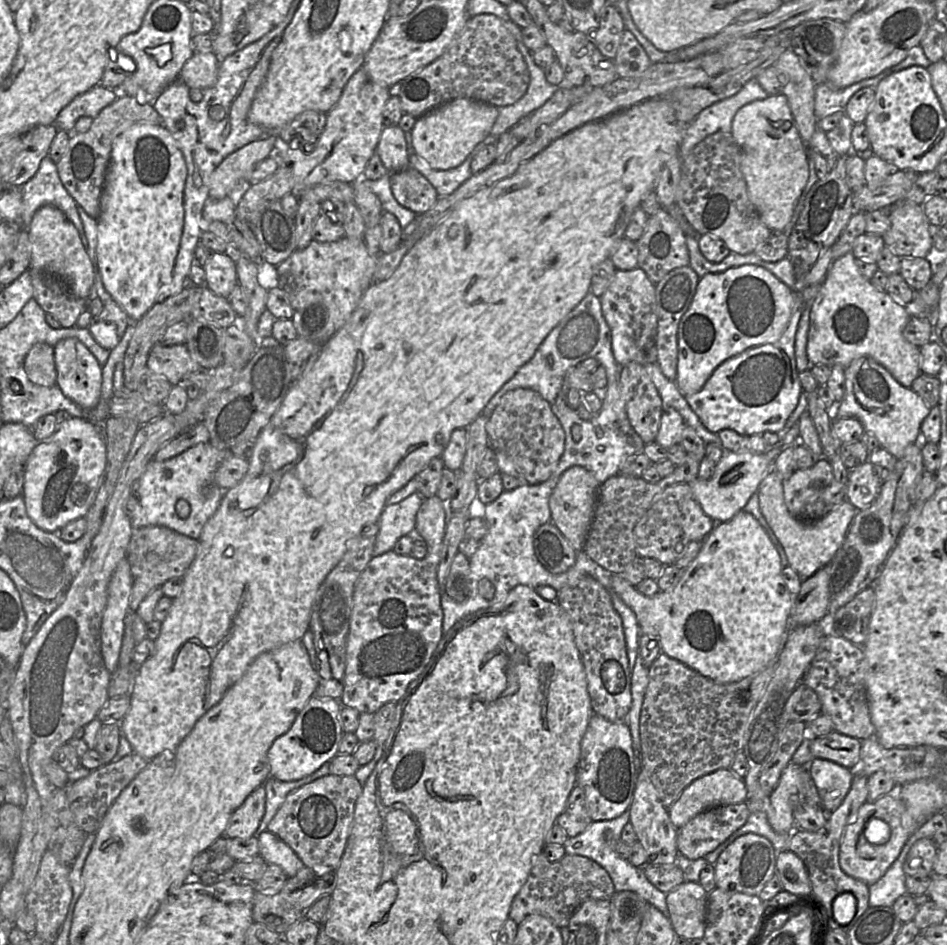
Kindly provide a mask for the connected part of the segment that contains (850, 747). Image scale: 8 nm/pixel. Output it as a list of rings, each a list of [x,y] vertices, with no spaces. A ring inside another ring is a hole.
[[[832,731],[823,737],[811,737],[809,744],[813,758],[825,759],[850,770],[860,764],[861,740]]]

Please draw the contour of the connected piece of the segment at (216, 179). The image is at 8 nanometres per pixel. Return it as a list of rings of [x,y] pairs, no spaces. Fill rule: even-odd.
[[[277,135],[247,144],[226,157],[210,177],[209,197],[236,198],[248,184],[253,167],[278,150]]]

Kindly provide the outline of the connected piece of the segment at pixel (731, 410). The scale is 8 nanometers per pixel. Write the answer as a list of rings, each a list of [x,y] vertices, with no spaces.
[[[830,247],[819,256],[804,277],[797,279],[793,288],[793,312],[776,342],[750,348],[728,359],[712,373],[701,390],[684,395],[707,430],[718,433],[731,429],[740,435],[762,435],[766,431],[778,433],[783,429],[803,392],[795,360],[796,331],[806,308],[801,292],[805,287],[822,282],[831,264]]]

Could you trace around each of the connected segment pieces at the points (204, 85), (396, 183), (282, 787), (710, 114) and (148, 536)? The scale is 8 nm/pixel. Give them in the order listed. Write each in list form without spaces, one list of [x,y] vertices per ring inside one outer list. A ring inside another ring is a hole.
[[[213,51],[194,53],[184,64],[179,77],[190,89],[204,91],[214,86],[218,79],[220,61]]]
[[[412,167],[390,173],[390,183],[392,193],[399,204],[417,215],[431,209],[439,197],[434,186]]]
[[[270,776],[264,783],[266,789],[266,811],[254,836],[258,837],[267,830],[279,808],[283,805],[289,793],[307,785],[314,780],[313,776],[305,776],[295,781],[280,781]]]
[[[752,78],[734,95],[704,108],[684,129],[679,150],[681,164],[691,150],[707,136],[719,131],[731,133],[733,118],[741,107],[768,96],[757,79]]]
[[[153,525],[134,529],[127,551],[132,575],[130,610],[137,612],[141,602],[168,580],[183,578],[197,555],[198,545],[197,539],[182,535],[165,526]]]

